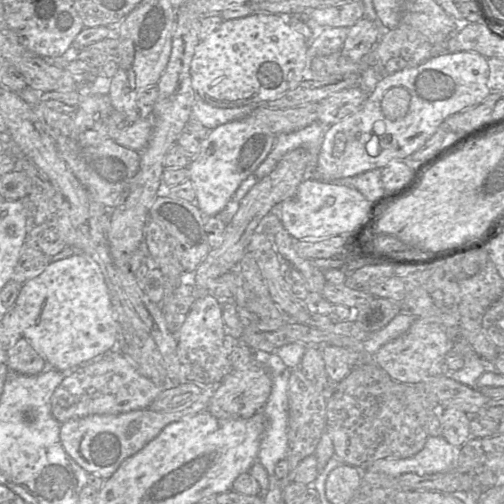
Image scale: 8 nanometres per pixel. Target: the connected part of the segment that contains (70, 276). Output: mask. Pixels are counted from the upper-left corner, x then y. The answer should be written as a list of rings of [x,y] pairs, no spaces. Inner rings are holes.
[[[83,252],[50,262],[42,273],[25,282],[14,308],[21,318],[22,336],[45,359],[47,368],[72,371],[118,343],[118,323],[104,276],[96,262]]]

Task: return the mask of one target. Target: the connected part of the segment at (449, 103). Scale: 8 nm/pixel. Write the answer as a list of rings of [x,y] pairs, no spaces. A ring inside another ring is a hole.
[[[460,51],[448,54],[441,54],[427,60],[426,62],[420,64],[419,66],[405,68],[393,74],[380,77],[379,80],[374,85],[373,90],[367,95],[366,101],[364,102],[360,110],[326,128],[324,140],[316,160],[315,177],[323,181],[334,181],[341,178],[354,177],[370,170],[382,169],[386,165],[388,165],[391,161],[403,160],[407,158],[408,156],[413,154],[416,150],[418,150],[436,132],[438,127],[446,120],[447,117],[482,102],[491,93],[491,90],[487,85],[488,77],[489,77],[488,59],[479,53],[470,51]],[[373,134],[377,136],[377,141],[380,147],[380,153],[376,156],[370,155],[370,153],[367,151],[367,144],[372,138]]]

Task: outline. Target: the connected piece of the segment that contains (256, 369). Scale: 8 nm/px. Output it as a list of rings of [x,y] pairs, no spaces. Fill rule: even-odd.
[[[253,363],[224,377],[210,399],[208,411],[218,418],[251,418],[262,411],[270,393],[269,373],[263,365]]]

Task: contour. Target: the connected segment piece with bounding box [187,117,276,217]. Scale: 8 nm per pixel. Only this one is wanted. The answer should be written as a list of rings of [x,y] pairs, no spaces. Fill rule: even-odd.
[[[249,117],[218,126],[200,141],[199,153],[187,169],[196,190],[195,203],[206,217],[218,216],[226,208],[241,182],[267,158],[275,139],[276,135],[264,124]]]

